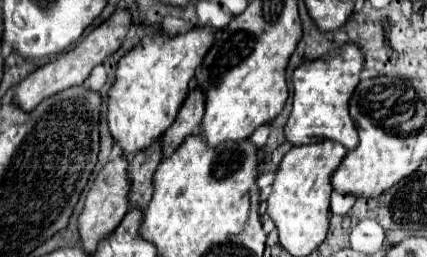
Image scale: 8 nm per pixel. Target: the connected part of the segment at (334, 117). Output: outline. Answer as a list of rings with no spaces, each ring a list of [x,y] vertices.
[[[346,43],[340,49],[328,51],[326,55],[302,63],[294,75],[294,109],[290,113],[290,119],[286,123],[286,139],[292,145],[304,145],[304,143],[316,143],[324,139],[332,139],[342,143],[346,149],[354,149],[358,145],[358,131],[354,127],[354,121],[348,113],[348,101],[360,83],[360,71],[364,67],[364,55],[362,51]]]

